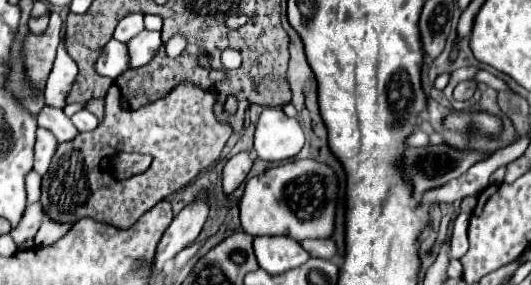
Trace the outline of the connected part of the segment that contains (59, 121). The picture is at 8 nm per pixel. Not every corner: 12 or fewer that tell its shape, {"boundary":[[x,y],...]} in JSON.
{"boundary":[[49,105],[37,115],[39,127],[57,141],[71,141],[77,129],[61,109]]}

